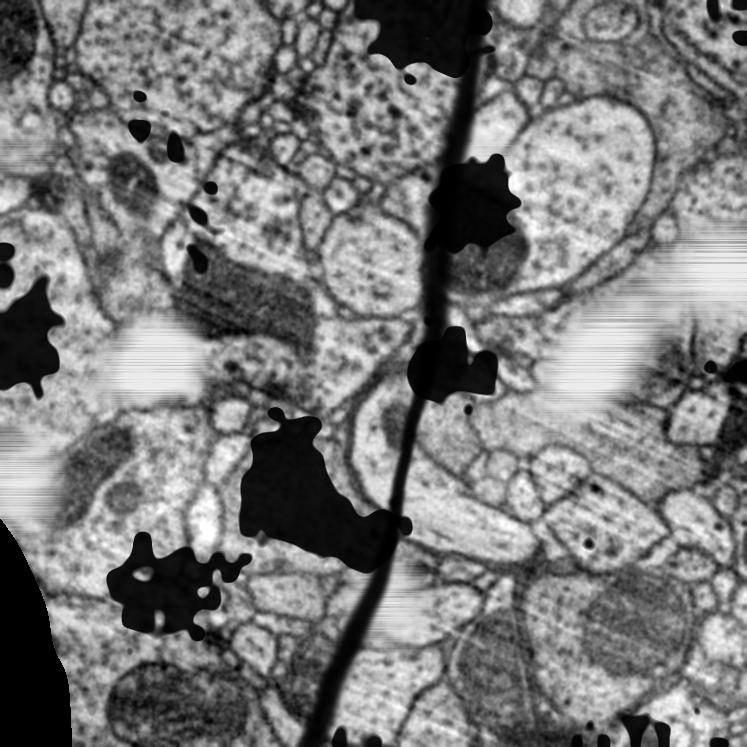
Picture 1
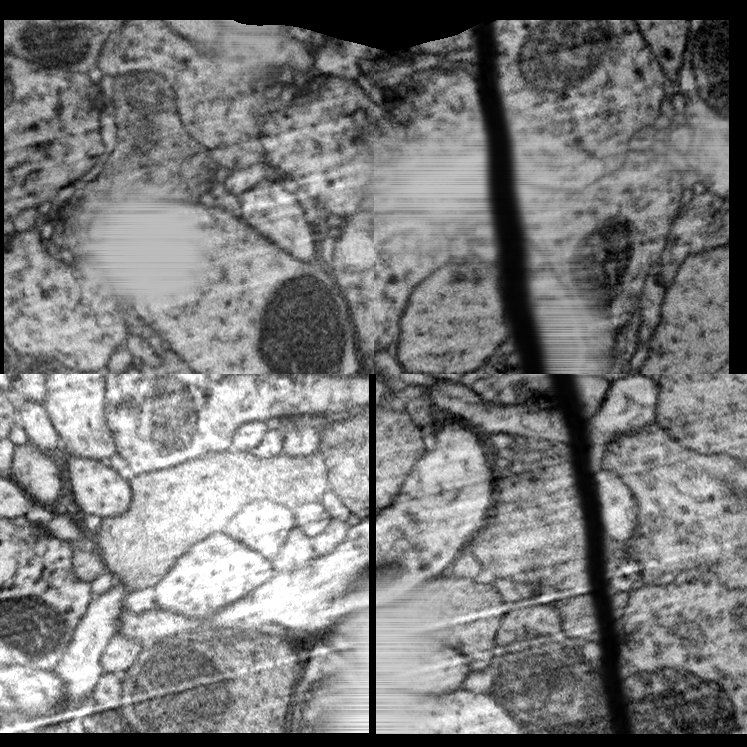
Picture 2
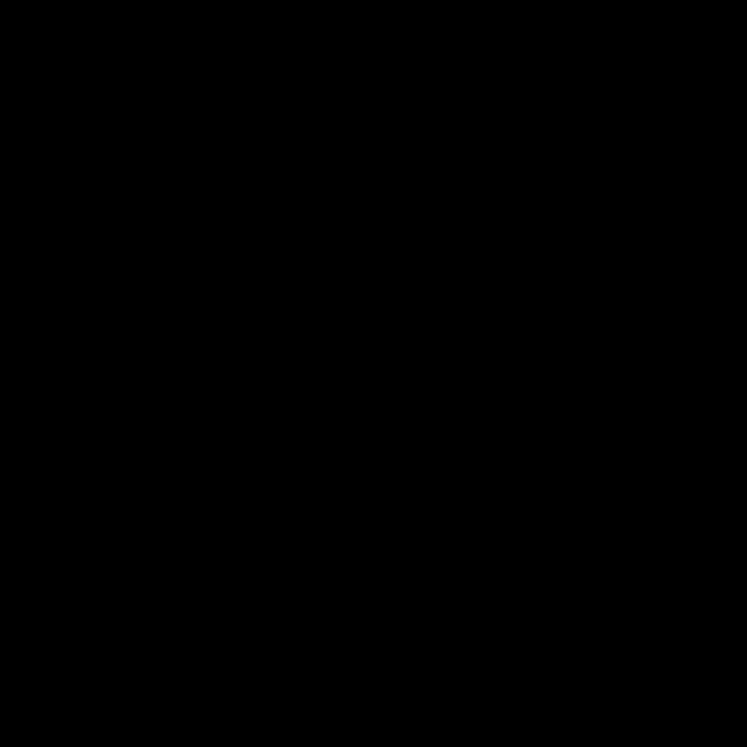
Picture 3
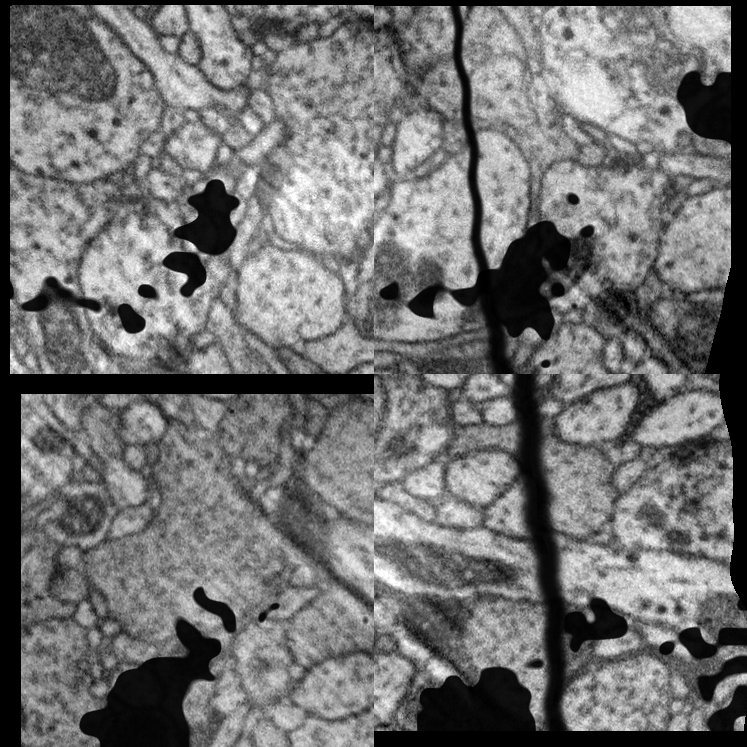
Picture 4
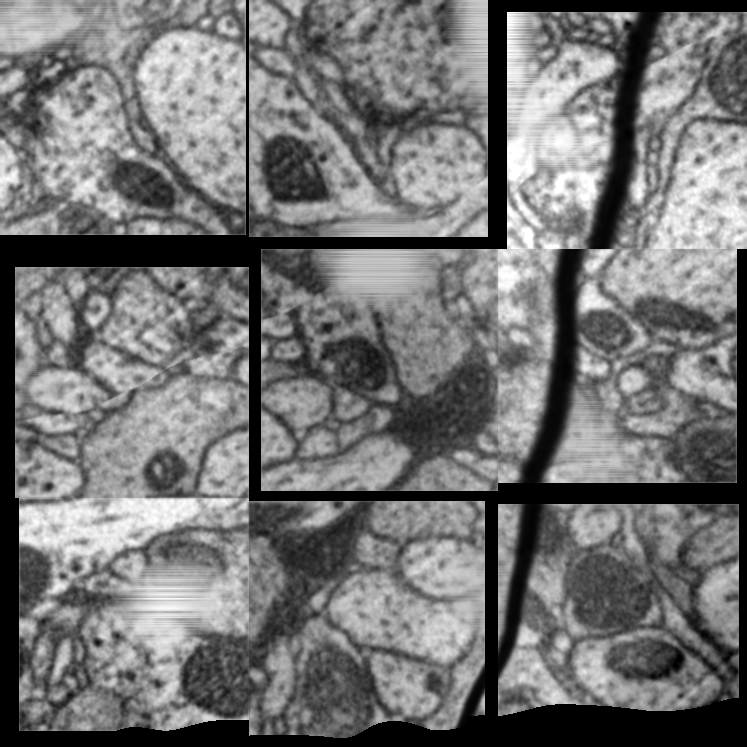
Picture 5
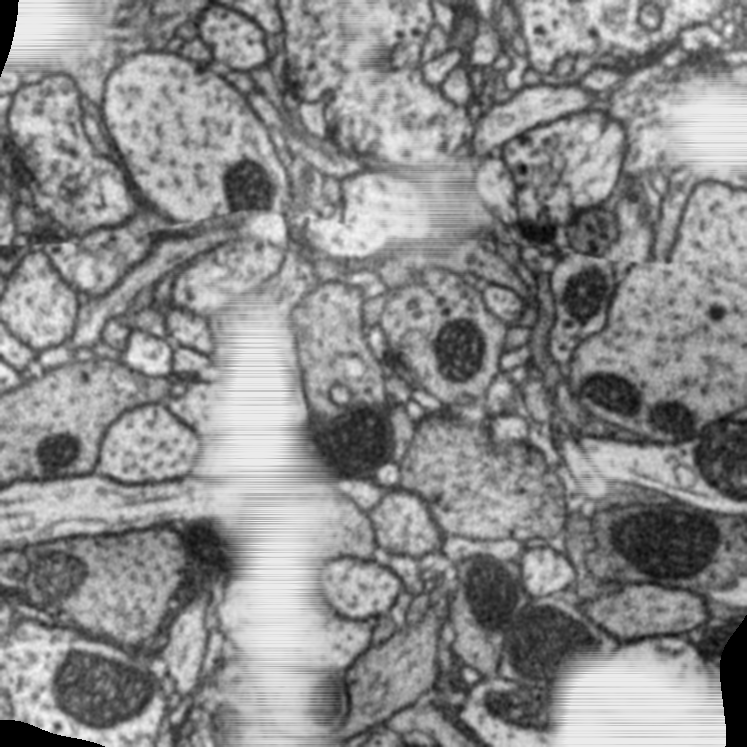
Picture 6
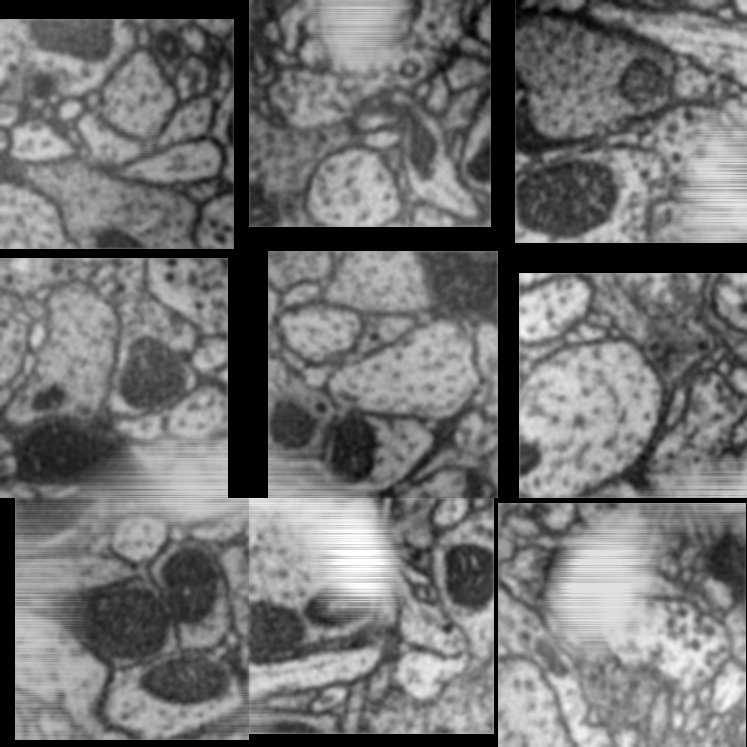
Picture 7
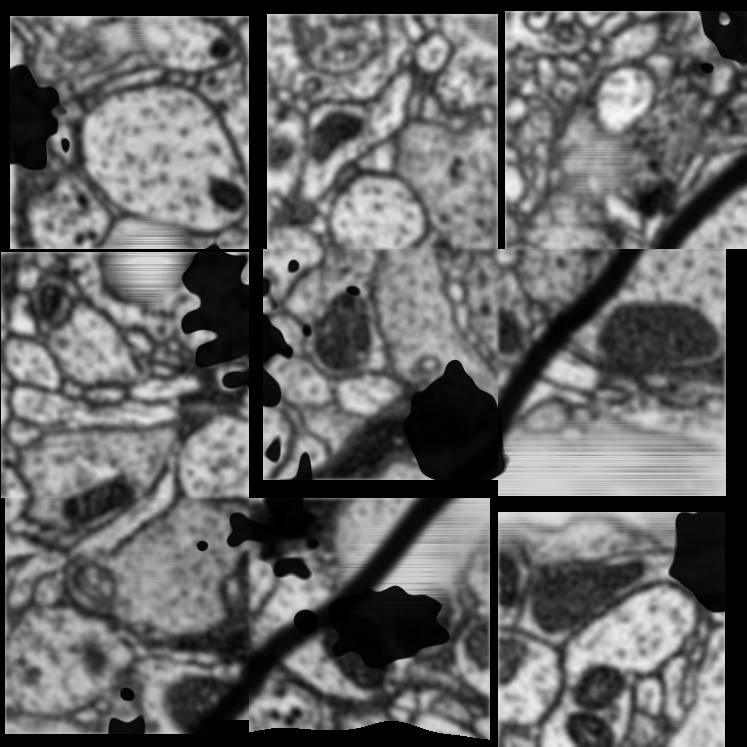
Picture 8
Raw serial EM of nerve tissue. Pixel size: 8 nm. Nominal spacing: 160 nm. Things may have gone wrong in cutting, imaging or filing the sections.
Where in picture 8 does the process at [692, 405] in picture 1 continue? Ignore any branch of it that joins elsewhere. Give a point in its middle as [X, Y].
[27, 361]

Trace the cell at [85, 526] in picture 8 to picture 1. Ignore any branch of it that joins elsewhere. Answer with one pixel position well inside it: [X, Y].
[626, 443]

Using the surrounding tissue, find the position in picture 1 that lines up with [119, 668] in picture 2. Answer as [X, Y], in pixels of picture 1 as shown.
[701, 588]

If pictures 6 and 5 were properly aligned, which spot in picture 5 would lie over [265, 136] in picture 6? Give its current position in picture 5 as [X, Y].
[295, 101]

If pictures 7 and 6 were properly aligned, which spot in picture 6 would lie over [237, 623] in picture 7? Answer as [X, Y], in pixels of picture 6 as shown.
[445, 640]

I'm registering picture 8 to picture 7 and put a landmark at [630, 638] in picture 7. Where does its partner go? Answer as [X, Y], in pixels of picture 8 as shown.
[604, 128]

